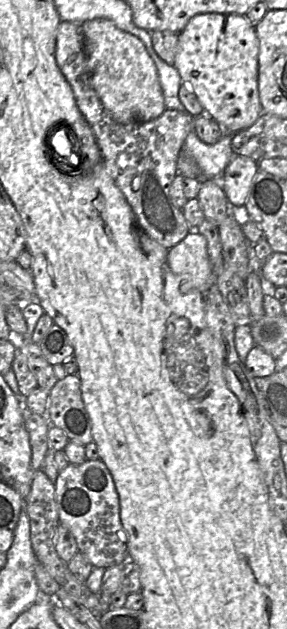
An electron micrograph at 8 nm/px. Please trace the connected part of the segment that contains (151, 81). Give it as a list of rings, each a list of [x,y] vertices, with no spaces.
[[[107,19],[82,25],[91,84],[103,107],[119,123],[142,123],[158,118],[166,109],[157,67],[144,43]]]

